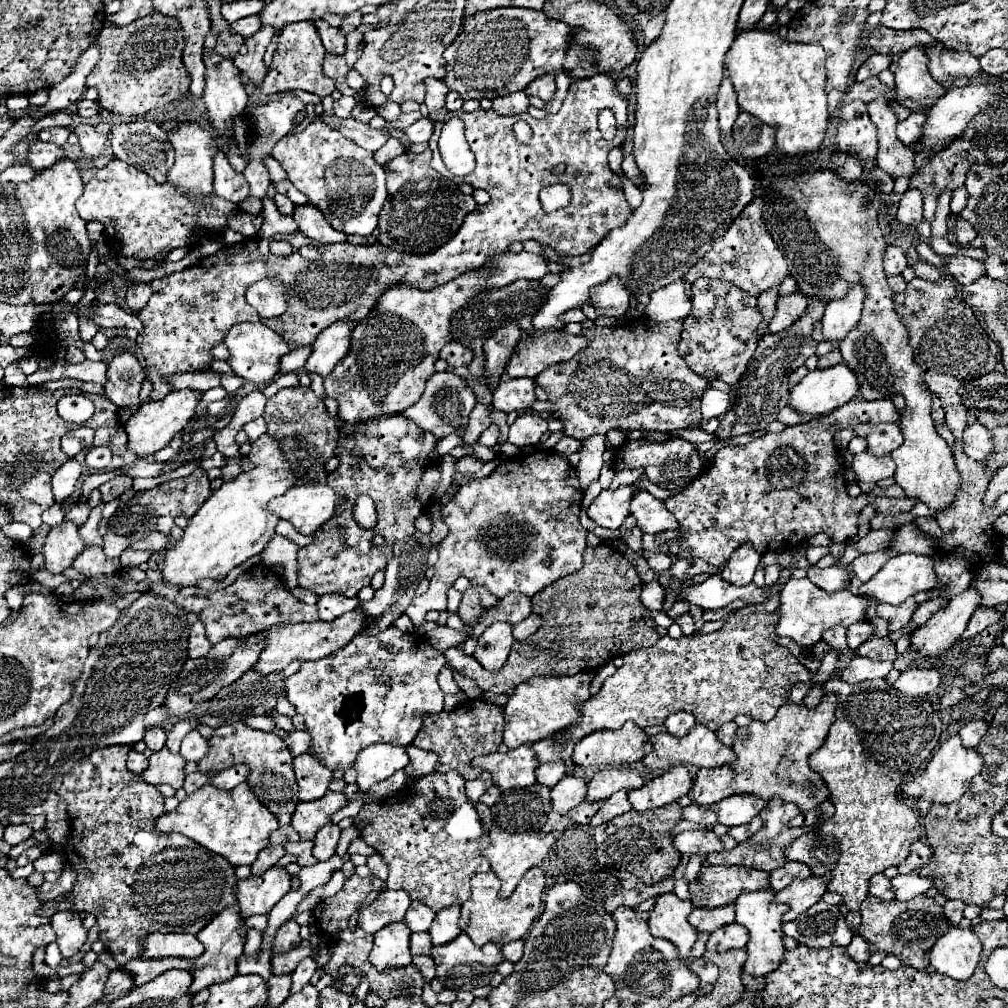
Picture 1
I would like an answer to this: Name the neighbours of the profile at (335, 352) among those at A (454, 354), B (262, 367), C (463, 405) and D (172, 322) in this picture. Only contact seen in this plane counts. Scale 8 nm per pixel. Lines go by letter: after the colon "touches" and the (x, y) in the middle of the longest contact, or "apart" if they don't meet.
A: apart
B: apart
C: apart
D: touches (329, 326)

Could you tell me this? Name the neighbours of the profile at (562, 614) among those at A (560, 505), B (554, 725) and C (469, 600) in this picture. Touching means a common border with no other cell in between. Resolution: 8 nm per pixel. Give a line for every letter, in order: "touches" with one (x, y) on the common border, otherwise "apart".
A: touches (564, 576)
B: touches (553, 676)
C: apart

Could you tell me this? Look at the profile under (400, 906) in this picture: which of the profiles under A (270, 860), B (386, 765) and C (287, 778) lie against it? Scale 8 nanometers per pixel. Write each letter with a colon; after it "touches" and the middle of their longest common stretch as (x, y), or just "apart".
A: apart
B: apart
C: apart

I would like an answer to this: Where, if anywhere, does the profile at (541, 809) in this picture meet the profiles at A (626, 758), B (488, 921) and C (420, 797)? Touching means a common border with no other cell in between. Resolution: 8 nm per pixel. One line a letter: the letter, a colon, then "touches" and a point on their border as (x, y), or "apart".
A: apart
B: touches (516, 885)
C: touches (486, 857)

